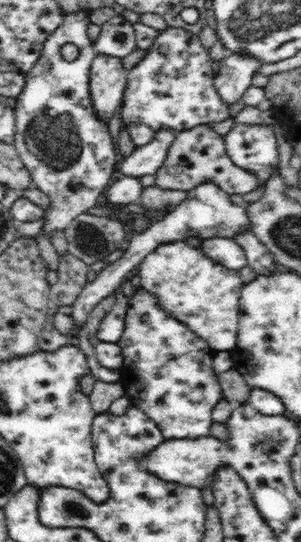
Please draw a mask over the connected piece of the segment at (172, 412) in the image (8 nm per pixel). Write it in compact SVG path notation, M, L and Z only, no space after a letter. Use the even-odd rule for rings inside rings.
M144 288L133 291L125 316L124 331L117 342L124 359L121 372L121 384L127 390L130 407L139 408L149 419L153 420L166 439L199 438L209 436L209 428L214 422L213 408L224 399L217 374L213 371L213 356L217 352L207 345L182 322L175 320L156 301L156 296Z

